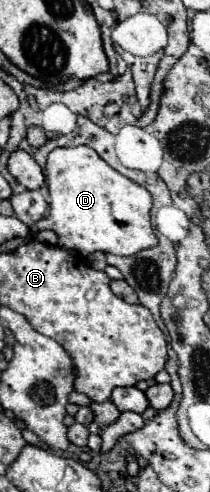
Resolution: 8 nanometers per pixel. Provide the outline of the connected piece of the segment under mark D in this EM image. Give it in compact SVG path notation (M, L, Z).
M90 146L52 150L44 174L50 190L50 214L38 220L34 228L54 230L60 248L86 258L96 250L132 256L158 244L150 224L150 192L116 172Z

